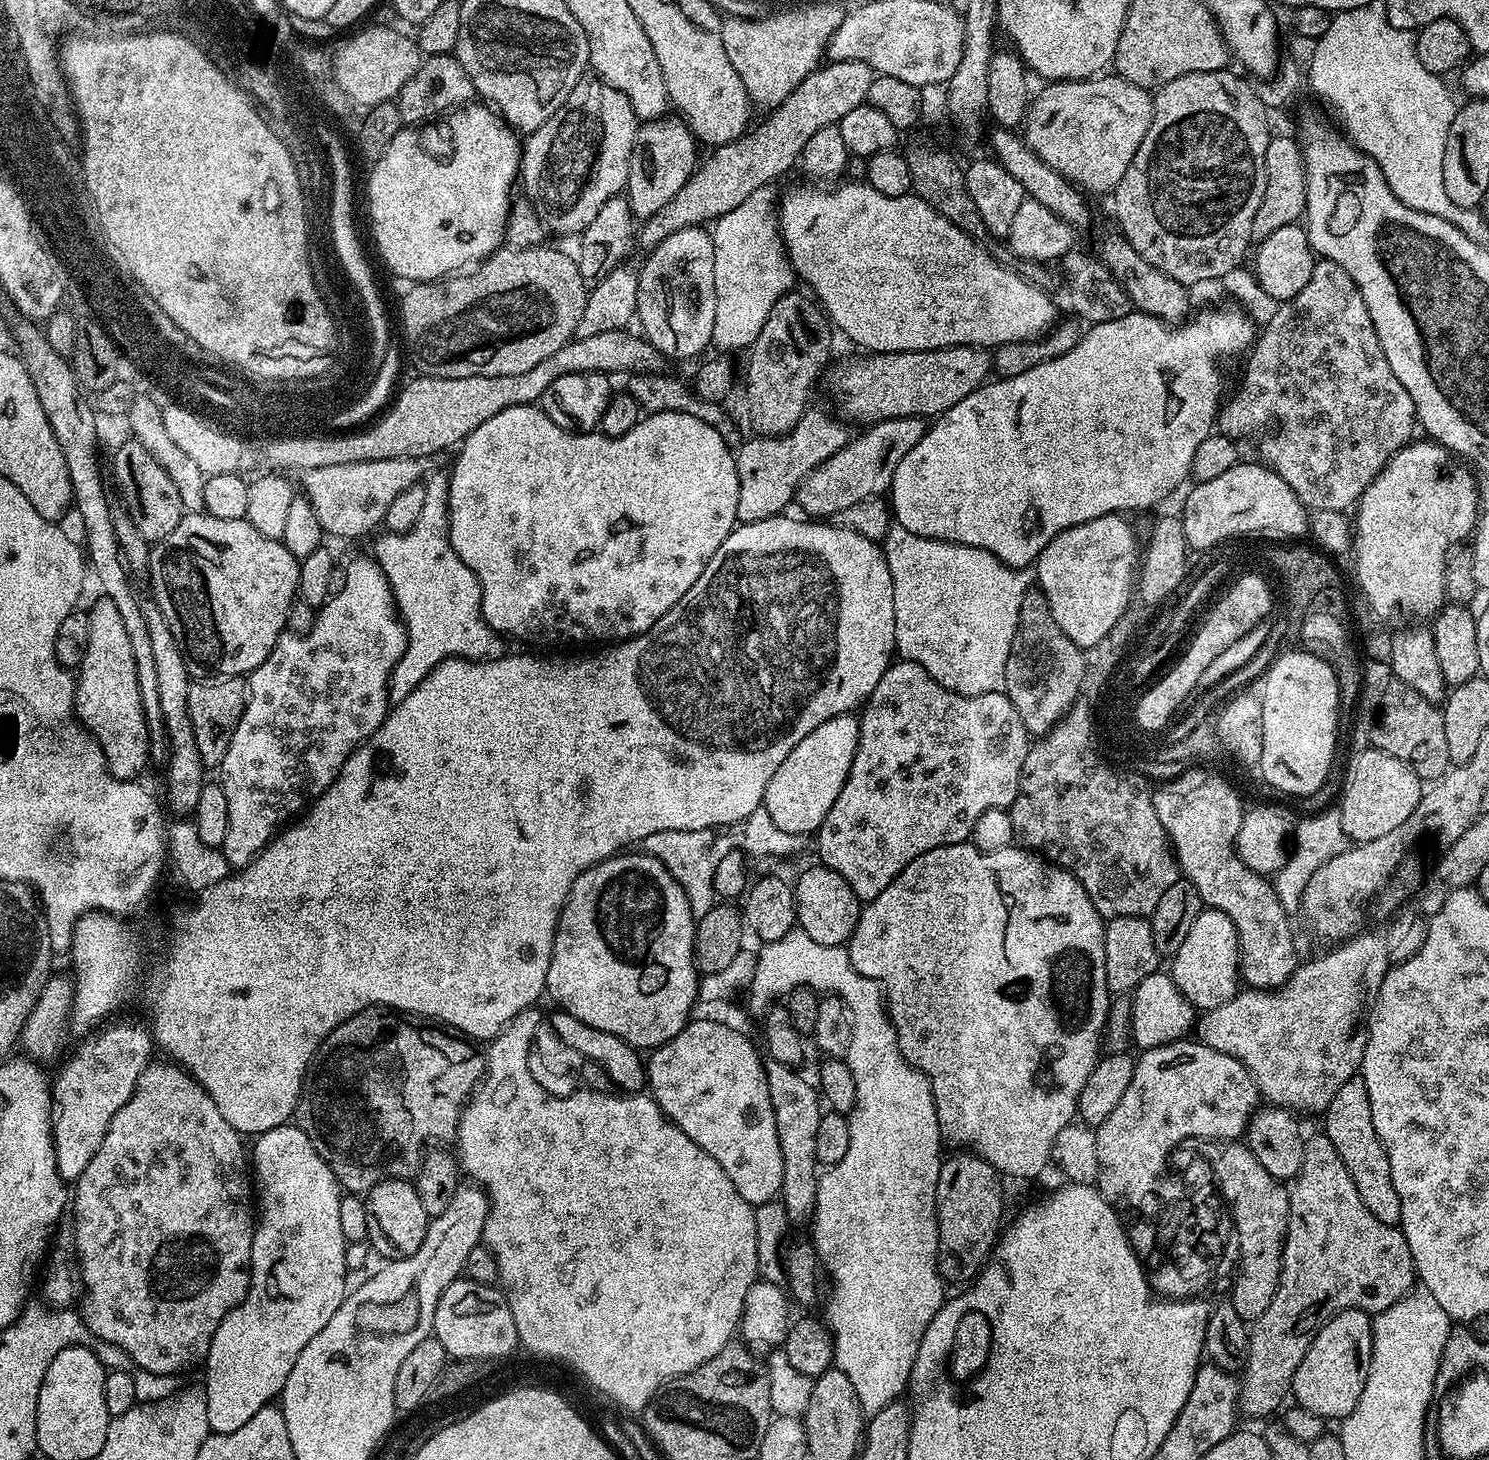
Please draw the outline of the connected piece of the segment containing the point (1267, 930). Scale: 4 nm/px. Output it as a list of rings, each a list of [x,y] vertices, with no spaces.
[[[1185,776],[1181,782],[1166,782],[1166,787],[1159,794],[1153,795],[1154,810],[1158,810],[1158,822],[1166,830],[1169,841],[1174,849],[1174,855],[1183,879],[1193,883],[1198,888],[1203,903],[1209,908],[1222,910],[1234,922],[1236,933],[1240,939],[1240,974],[1243,983],[1248,988],[1271,990],[1281,986],[1295,974],[1298,967],[1296,960],[1296,940],[1292,937],[1290,913],[1278,902],[1276,885],[1269,877],[1259,876],[1236,853],[1238,826],[1242,826],[1242,818],[1246,804],[1240,801],[1231,779],[1204,776]]]

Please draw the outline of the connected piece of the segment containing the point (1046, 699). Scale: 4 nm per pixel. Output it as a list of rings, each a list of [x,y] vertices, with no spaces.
[[[1029,590],[1018,610],[1018,626],[1006,658],[1003,691],[1010,698],[1014,710],[1018,710],[1018,718],[1022,718],[1022,726],[1026,726],[1029,737],[1047,736],[1068,713],[1075,701],[1080,674],[1084,671],[1084,656],[1085,649],[1070,642],[1070,638],[1062,634],[1062,626],[1054,622],[1054,614],[1050,614],[1044,593]]]

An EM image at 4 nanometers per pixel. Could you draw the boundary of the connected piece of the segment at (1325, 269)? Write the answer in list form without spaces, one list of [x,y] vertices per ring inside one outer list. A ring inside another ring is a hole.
[[[1323,258],[1317,259],[1310,274],[1310,282],[1306,282],[1306,286],[1302,286],[1302,290],[1298,290],[1294,298],[1283,301],[1277,308],[1280,309],[1269,318],[1268,325],[1262,328],[1247,353],[1248,365],[1244,368],[1244,381],[1241,382],[1240,389],[1229,400],[1227,397],[1226,403],[1221,407],[1218,413],[1218,428],[1223,435],[1230,436],[1237,442],[1253,440],[1256,443],[1256,452],[1260,455],[1257,456],[1259,463],[1278,473],[1282,482],[1286,482],[1286,486],[1290,486],[1290,490],[1298,494],[1305,508],[1344,512],[1359,501],[1366,486],[1374,482],[1374,478],[1390,462],[1393,454],[1402,450],[1404,445],[1413,439],[1412,431],[1417,431],[1418,428],[1416,407],[1406,386],[1402,386],[1402,382],[1398,382],[1394,375],[1394,370],[1390,370],[1390,362],[1386,362],[1386,354],[1378,342],[1374,322],[1370,322],[1370,310],[1366,310],[1366,302],[1362,302],[1362,294],[1358,286],[1354,286],[1354,278],[1350,278],[1350,274],[1342,270],[1342,266]]]

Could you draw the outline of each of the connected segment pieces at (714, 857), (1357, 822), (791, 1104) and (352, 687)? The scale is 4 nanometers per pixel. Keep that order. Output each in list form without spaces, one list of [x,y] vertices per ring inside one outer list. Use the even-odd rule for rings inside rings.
[[[763,806],[747,816],[741,823],[740,829],[733,835],[727,832],[716,833],[713,829],[702,831],[664,830],[655,831],[647,835],[642,841],[643,851],[652,857],[658,858],[671,872],[690,902],[693,916],[699,918],[711,910],[716,903],[716,895],[713,890],[714,873],[726,854],[739,850],[745,855],[751,856],[788,856],[794,853],[803,839],[796,835],[787,834],[779,830],[773,818]]]
[[[1364,746],[1358,752],[1348,764],[1344,787],[1338,797],[1338,811],[1345,837],[1356,844],[1365,844],[1374,842],[1374,838],[1386,838],[1390,830],[1398,830],[1398,826],[1414,814],[1422,795],[1422,781],[1406,762],[1382,750]]]
[[[768,1060],[764,1065],[766,1086],[770,1090],[770,1106],[774,1106],[774,1126],[778,1126],[778,1146],[782,1146],[782,1186],[779,1199],[783,1201],[789,1221],[813,1219],[819,1175],[816,1155],[818,1154],[818,1122],[822,1115],[822,1097],[817,1085],[804,1076],[799,1076],[796,1068],[784,1063]]]
[[[371,555],[356,556],[349,564],[346,564],[346,571],[348,574],[346,586],[342,590],[332,593],[328,601],[324,603],[324,607],[317,611],[316,621],[311,630],[305,636],[285,630],[278,638],[274,650],[270,650],[266,662],[262,662],[262,666],[258,666],[247,677],[246,710],[242,714],[242,722],[238,722],[238,730],[234,730],[234,738],[230,738],[230,750],[226,750],[226,758],[220,763],[218,769],[218,775],[220,775],[218,783],[224,787],[226,806],[230,806],[230,826],[226,830],[226,842],[222,849],[228,860],[229,869],[245,868],[252,861],[252,857],[262,851],[270,843],[272,837],[277,835],[281,826],[287,825],[293,818],[299,817],[316,797],[322,795],[334,783],[336,775],[340,772],[340,767],[348,761],[349,754],[367,742],[380,729],[384,719],[388,717],[390,711],[388,680],[392,676],[394,666],[398,664],[398,658],[402,658],[408,645],[408,630],[405,628],[403,620],[400,619],[390,582],[386,578],[382,566],[378,566],[376,559]]]

